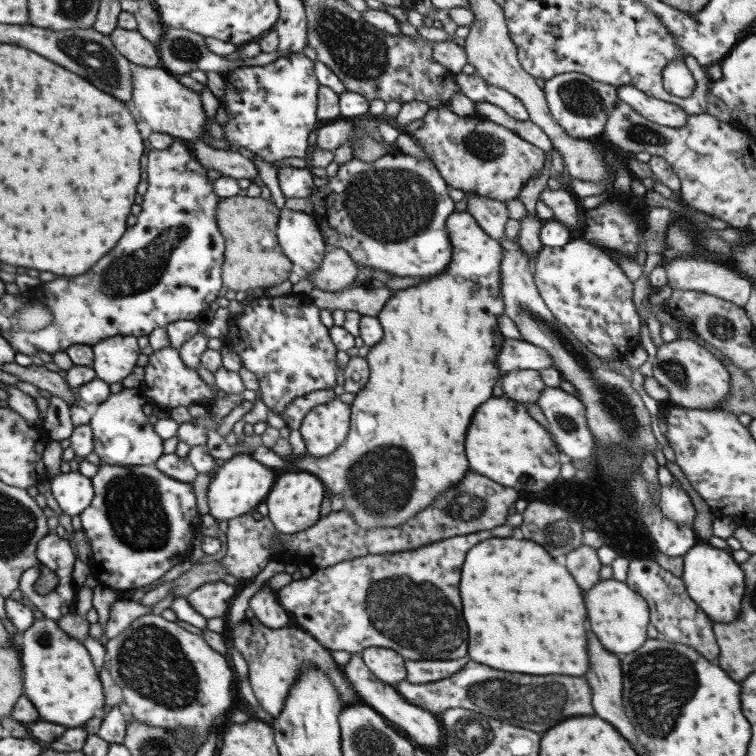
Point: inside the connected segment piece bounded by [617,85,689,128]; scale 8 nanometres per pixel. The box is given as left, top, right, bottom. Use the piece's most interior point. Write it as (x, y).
(659, 112)

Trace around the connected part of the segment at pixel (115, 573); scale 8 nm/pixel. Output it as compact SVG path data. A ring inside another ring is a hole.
M101 463L99 465L98 472L91 479L95 493L90 506L80 513L79 516L83 526L82 530L86 533L86 536L88 536L90 550L92 550L92 555L89 560L89 562L91 562L89 564L91 575L98 579L98 582L102 586L105 586L108 589L114 589L118 593L130 591L132 589L138 590L153 584L156 580L163 577L171 567L189 560L191 554L191 542L197 537L201 522L201 514L197 507L197 498L193 489L193 483L180 482L175 478L170 478L170 476L166 476L166 474L160 472L160 470L153 465L127 467L124 465L111 465L106 463Z

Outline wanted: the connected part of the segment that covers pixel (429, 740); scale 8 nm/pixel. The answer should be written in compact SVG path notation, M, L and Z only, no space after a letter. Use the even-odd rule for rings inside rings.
M354 653L350 662L342 667L343 674L347 681L358 694L361 702L372 707L379 712L386 720L390 720L404 736L408 737L415 746L432 748L439 746L440 739L443 738L443 728L441 727L439 716L420 708L410 702L406 702L393 685L382 682L373 672L365 665L360 653Z

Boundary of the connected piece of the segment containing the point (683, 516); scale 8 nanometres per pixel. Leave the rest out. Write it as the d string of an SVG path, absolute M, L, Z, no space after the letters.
M676 478L671 484L661 487L659 505L666 519L678 524L692 525L693 518L696 516L690 495Z

